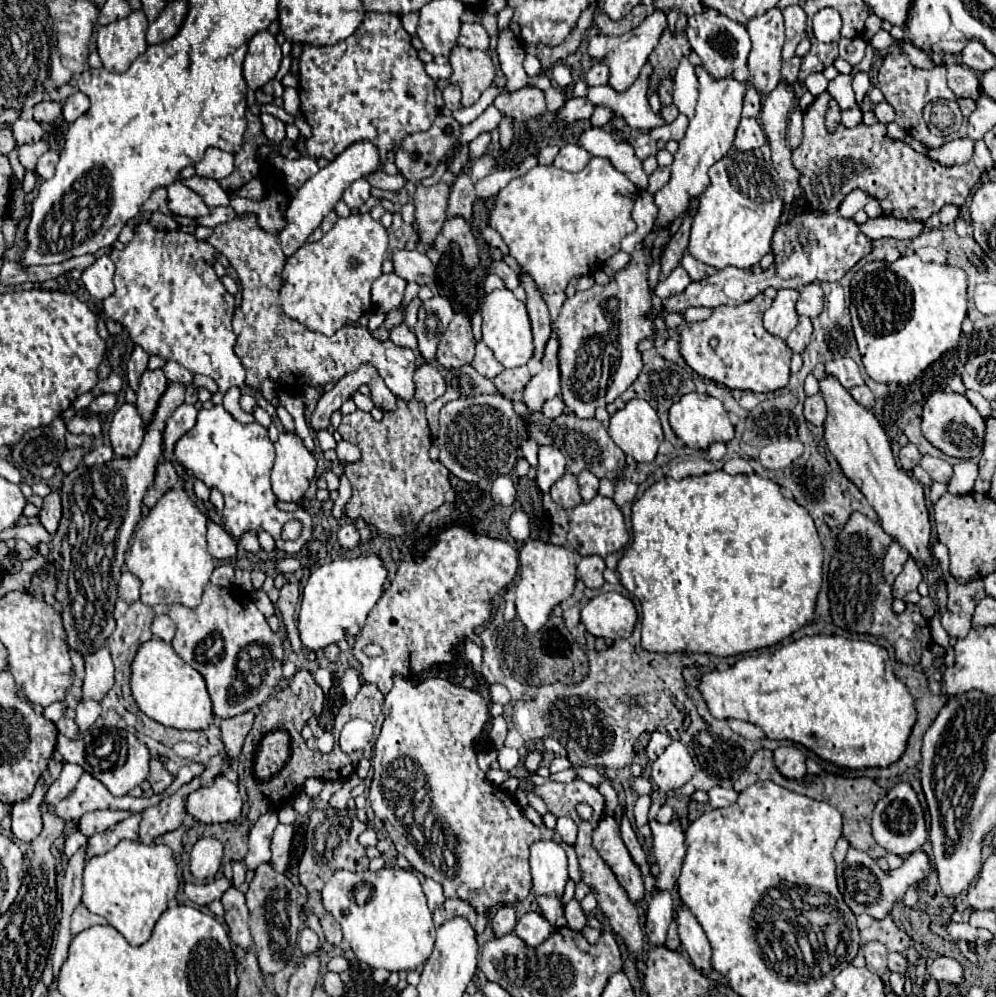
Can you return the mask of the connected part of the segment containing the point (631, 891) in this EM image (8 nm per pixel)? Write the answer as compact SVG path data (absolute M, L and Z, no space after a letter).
M605 814L599 820L597 828L593 830L593 848L609 864L631 902L639 902L643 898L643 878L639 866L633 864L633 858L621 840L619 822L613 816Z

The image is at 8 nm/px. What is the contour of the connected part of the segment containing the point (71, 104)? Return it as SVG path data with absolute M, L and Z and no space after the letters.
M75 90L65 102L63 102L63 116L67 122L75 122L81 114L85 114L89 110L89 98Z

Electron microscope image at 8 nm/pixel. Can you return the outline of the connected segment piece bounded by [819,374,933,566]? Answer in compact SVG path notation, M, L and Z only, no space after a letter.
M825 376L819 380L821 394L827 404L827 418L825 418L825 440L829 452L839 462L843 474L863 492L867 502L877 512L883 530L905 548L917 562L931 564L931 522L925 506L923 486L911 478L907 472L897 468L891 442L877 422L875 414L861 404L857 404L851 394L839 384L837 378Z

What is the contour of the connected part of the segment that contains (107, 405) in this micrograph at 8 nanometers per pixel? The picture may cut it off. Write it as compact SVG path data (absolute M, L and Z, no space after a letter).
M101 394L101 396L97 396L93 402L91 402L91 406L89 406L89 410L93 412L93 414L107 414L107 412L111 412L115 408L115 396L113 394Z

